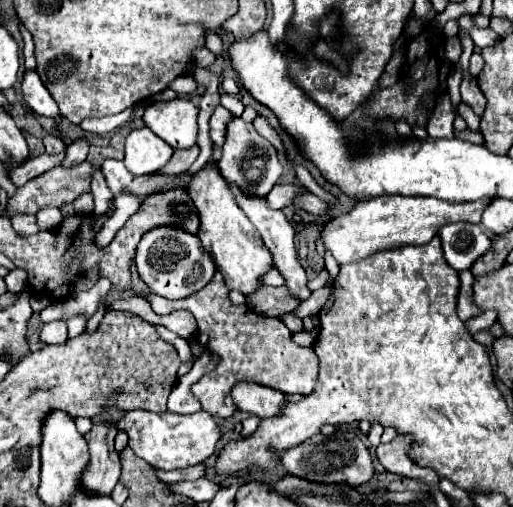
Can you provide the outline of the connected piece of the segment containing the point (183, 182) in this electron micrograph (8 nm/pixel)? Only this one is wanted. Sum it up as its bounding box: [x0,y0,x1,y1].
[103,159,195,197]

